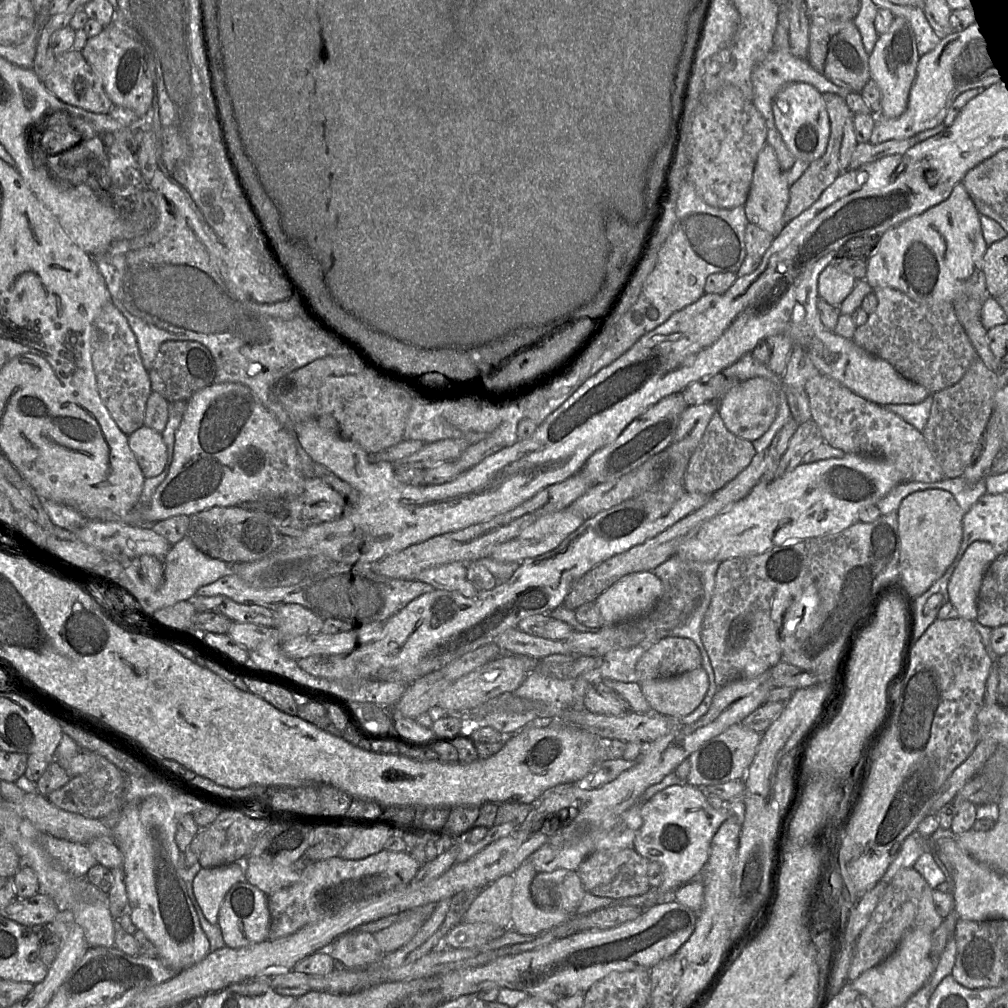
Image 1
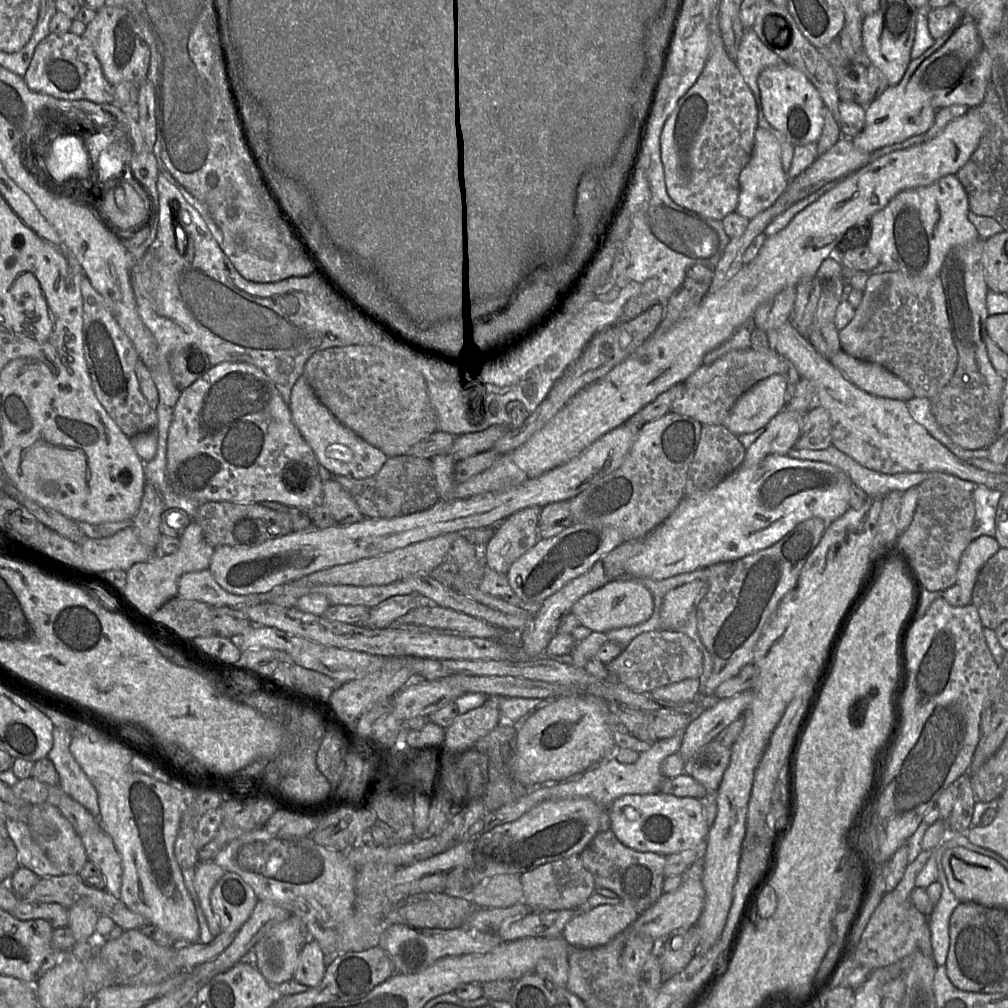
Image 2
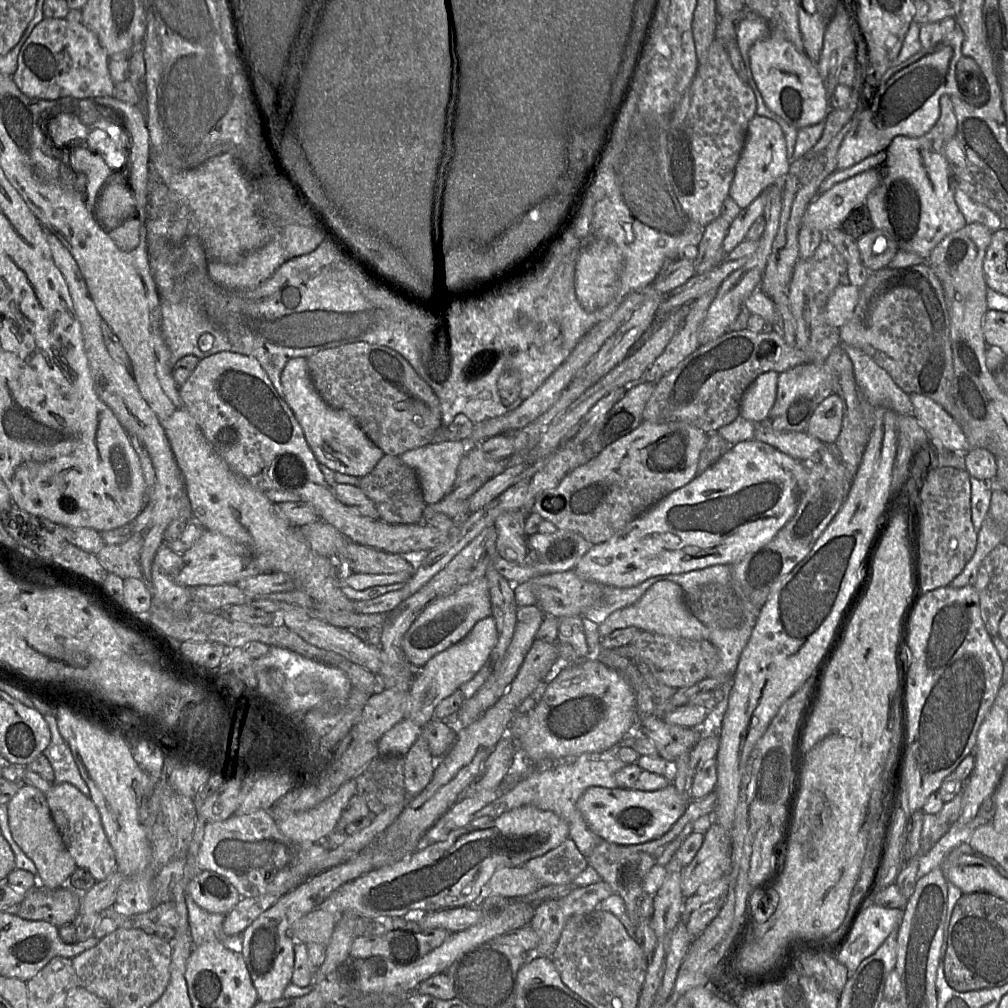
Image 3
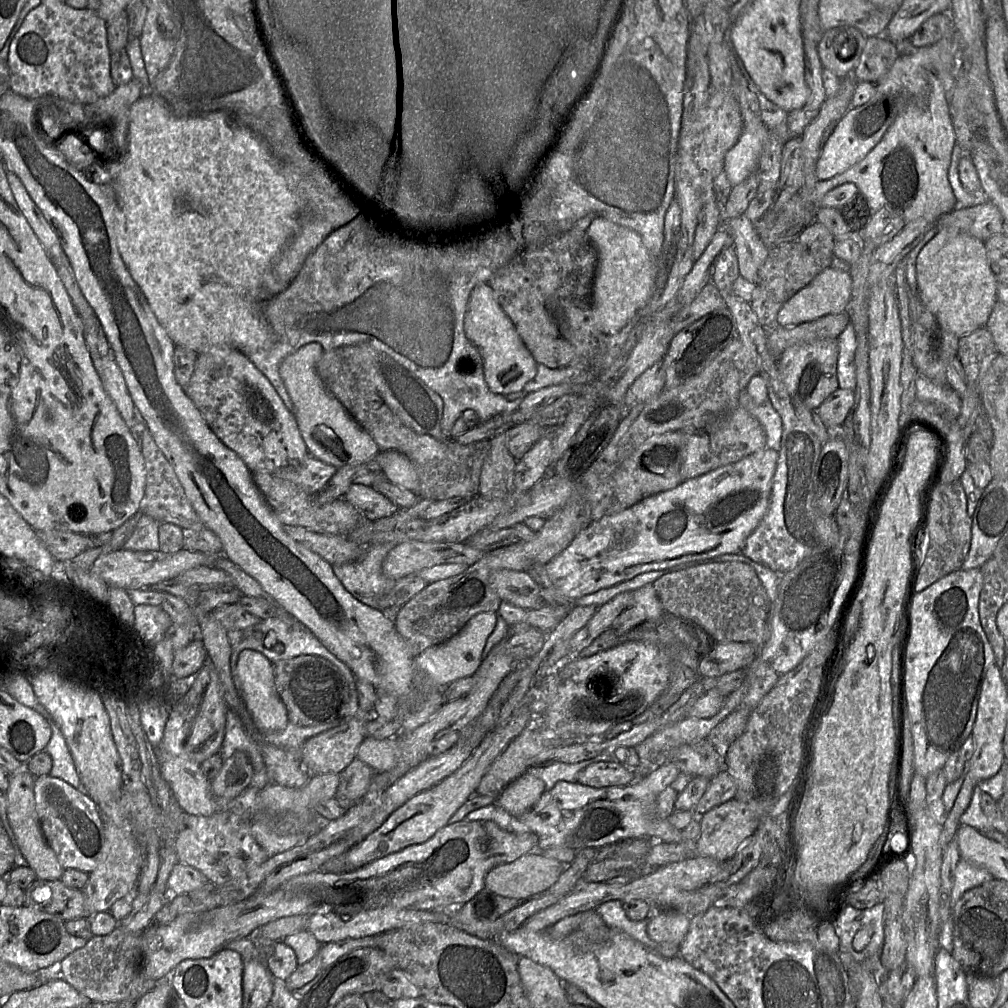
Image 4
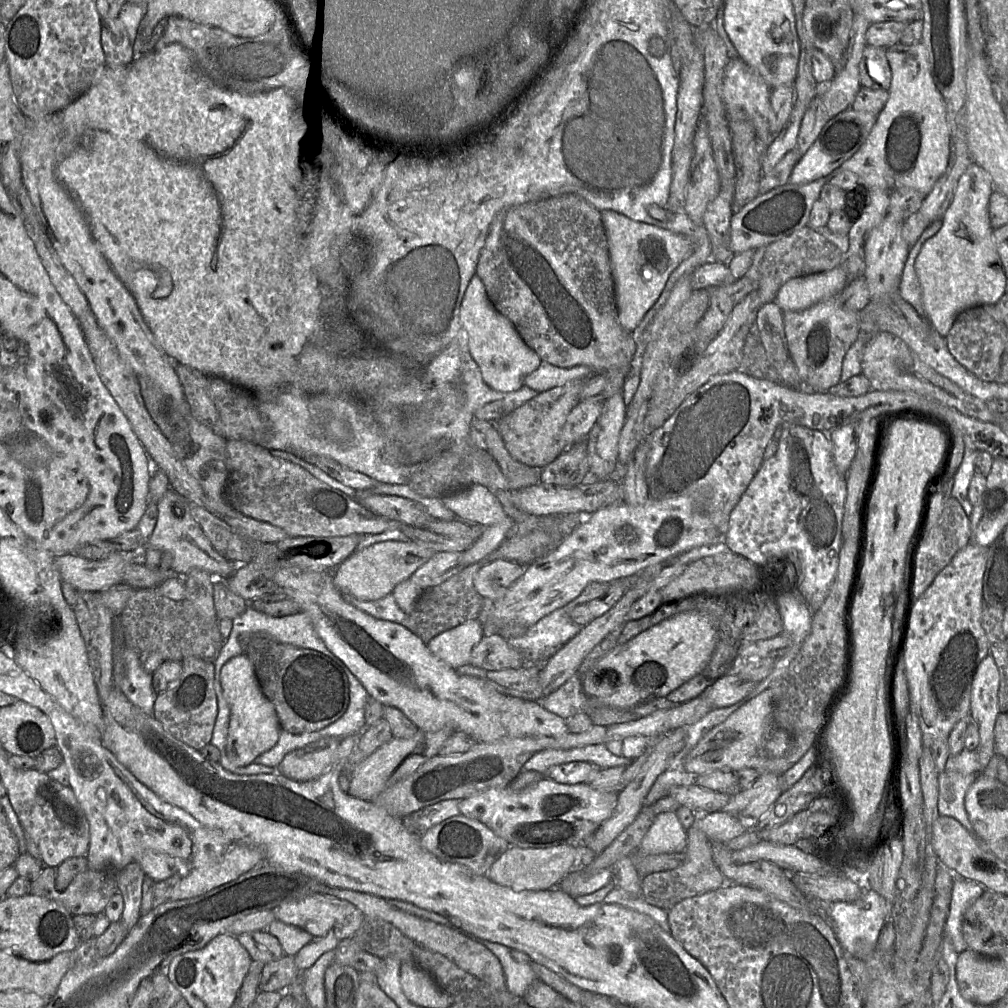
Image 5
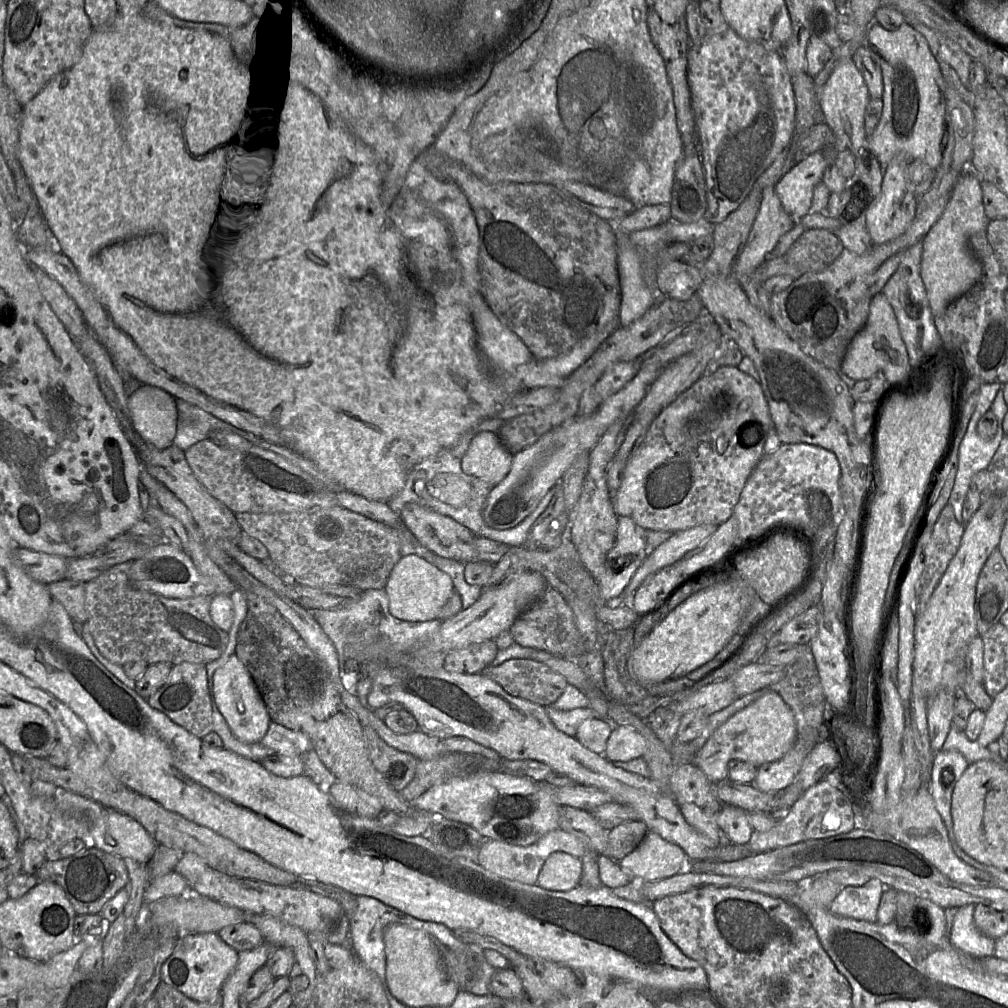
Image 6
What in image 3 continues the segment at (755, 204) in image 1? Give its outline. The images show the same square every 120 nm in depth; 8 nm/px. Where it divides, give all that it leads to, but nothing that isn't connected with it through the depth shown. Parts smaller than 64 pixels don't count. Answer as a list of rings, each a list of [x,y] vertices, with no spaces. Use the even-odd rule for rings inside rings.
[[[755,115],[748,126],[745,145],[736,165],[729,195],[741,209],[744,209],[761,196],[768,187],[780,185],[783,189],[789,165],[786,142],[779,125],[769,118]]]

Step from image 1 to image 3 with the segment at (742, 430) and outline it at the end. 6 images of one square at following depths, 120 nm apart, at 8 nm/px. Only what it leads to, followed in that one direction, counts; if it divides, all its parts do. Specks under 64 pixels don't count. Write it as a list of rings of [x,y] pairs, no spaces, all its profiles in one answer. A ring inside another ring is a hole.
[[[776,372],[759,375],[744,392],[739,415],[752,423],[765,421],[775,403],[777,380]]]

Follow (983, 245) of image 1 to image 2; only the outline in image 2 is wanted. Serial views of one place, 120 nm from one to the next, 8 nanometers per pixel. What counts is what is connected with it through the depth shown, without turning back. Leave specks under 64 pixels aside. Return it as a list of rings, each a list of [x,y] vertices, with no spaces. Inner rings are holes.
[[[956,174],[941,177],[933,184],[898,193],[882,210],[869,220],[870,251],[893,272],[915,279],[939,277],[948,252],[955,246],[967,245],[980,239],[970,222],[968,195]]]

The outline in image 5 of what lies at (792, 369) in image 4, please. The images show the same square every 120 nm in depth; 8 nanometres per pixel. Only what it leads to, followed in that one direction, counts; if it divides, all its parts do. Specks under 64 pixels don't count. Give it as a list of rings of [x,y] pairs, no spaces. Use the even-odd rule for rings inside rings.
[[[834,297],[802,311],[783,312],[783,326],[789,355],[806,388],[828,392],[836,386],[840,382],[844,356],[859,336],[860,312],[845,308]]]

